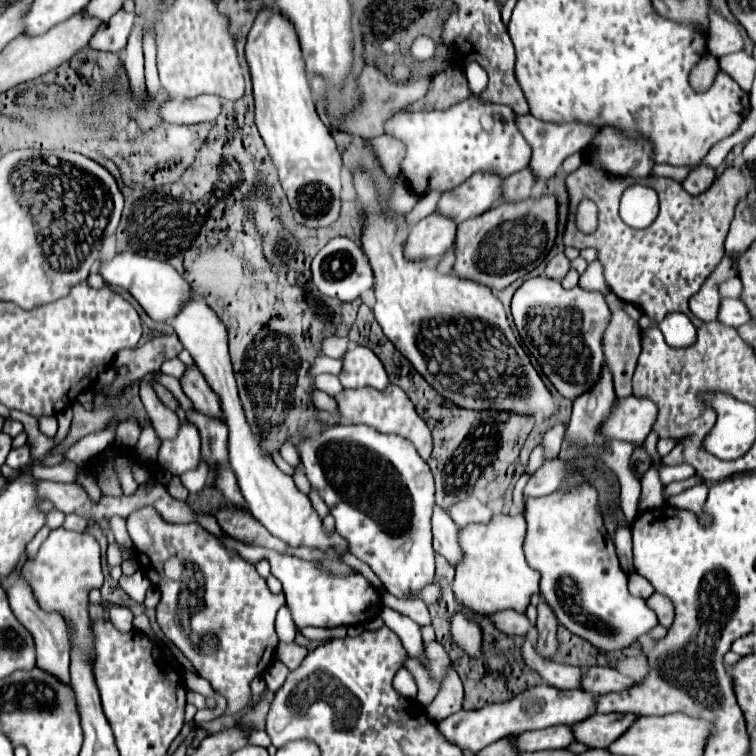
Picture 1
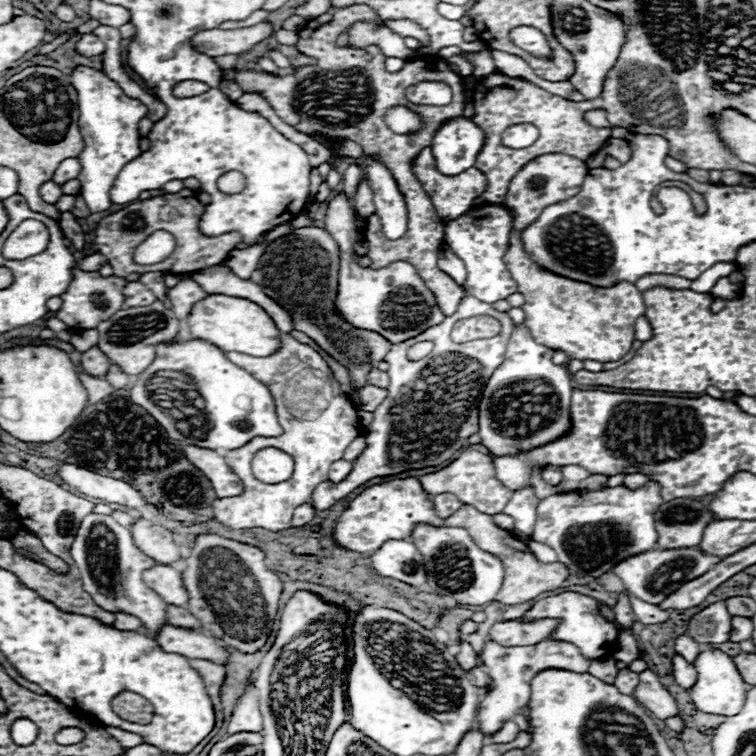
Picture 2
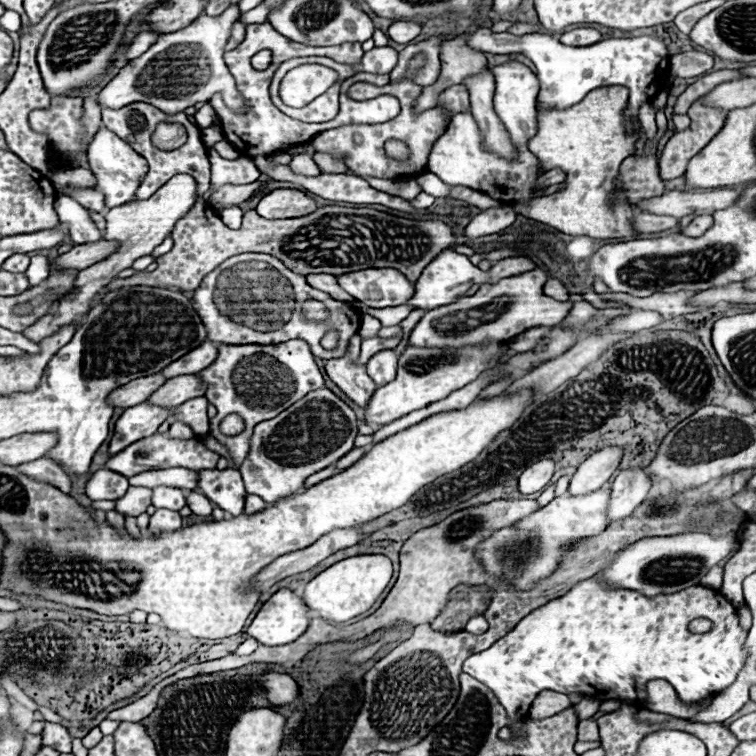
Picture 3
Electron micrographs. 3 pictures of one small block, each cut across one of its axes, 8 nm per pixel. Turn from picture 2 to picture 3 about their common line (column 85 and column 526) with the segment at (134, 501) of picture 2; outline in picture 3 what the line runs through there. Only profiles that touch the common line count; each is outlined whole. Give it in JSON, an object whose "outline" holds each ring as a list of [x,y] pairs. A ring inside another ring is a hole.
{"outline":[[[544,458],[534,464],[530,464],[518,478],[518,488],[522,494],[534,494],[544,490],[544,486],[550,482],[554,474],[554,460]]]}

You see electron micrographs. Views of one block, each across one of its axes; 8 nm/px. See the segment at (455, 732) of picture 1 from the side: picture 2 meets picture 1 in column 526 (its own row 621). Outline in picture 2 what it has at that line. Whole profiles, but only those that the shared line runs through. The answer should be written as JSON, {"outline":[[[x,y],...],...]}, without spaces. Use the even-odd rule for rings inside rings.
{"outline":[[[714,602],[708,608],[692,616],[688,624],[688,636],[698,644],[722,644],[728,642],[732,630],[732,616],[726,610],[724,602]]]}

